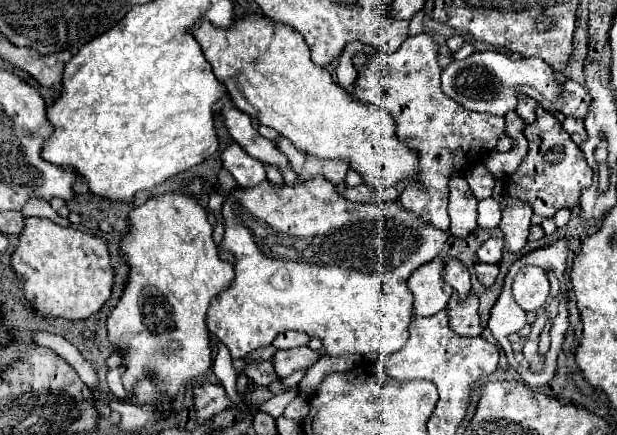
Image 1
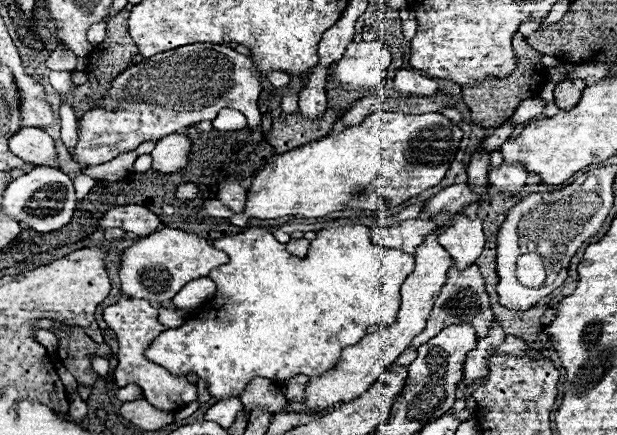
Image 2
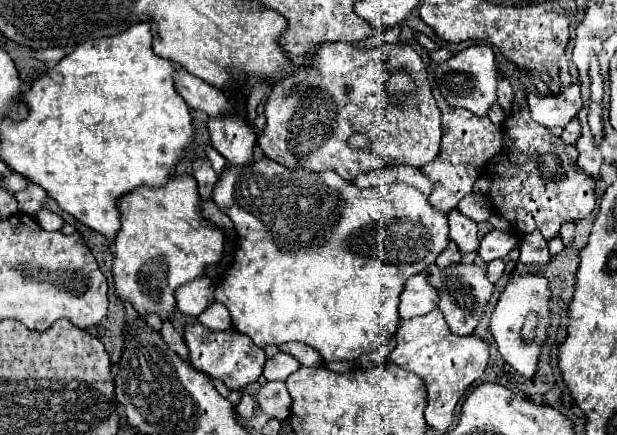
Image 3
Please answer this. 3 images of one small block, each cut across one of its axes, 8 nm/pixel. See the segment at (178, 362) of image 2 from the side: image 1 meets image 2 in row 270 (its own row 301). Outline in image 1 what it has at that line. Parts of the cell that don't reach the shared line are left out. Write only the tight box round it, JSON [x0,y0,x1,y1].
[206,176,448,360]

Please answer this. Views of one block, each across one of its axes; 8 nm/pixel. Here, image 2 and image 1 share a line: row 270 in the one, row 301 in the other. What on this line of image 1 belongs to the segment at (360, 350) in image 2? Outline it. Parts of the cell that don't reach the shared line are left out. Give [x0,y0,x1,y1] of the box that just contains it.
[408,258,452,318]

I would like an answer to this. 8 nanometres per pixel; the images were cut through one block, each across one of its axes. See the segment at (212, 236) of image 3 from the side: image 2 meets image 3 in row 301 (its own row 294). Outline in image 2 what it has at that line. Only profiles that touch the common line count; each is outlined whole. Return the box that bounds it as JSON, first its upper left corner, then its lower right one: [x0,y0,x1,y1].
[120,228,230,304]

